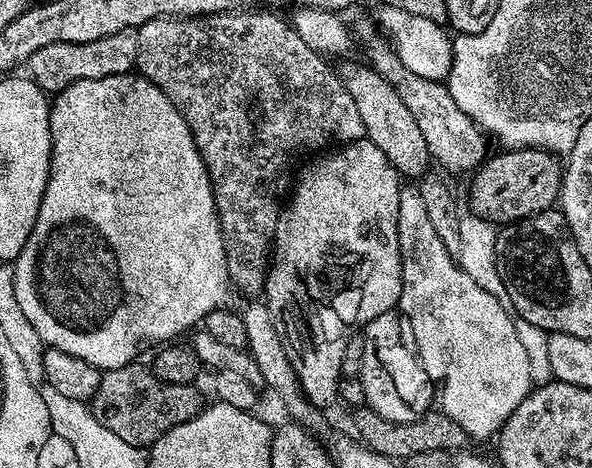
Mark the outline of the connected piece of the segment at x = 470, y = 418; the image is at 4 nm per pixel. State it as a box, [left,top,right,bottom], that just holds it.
[397,184,532,439]

